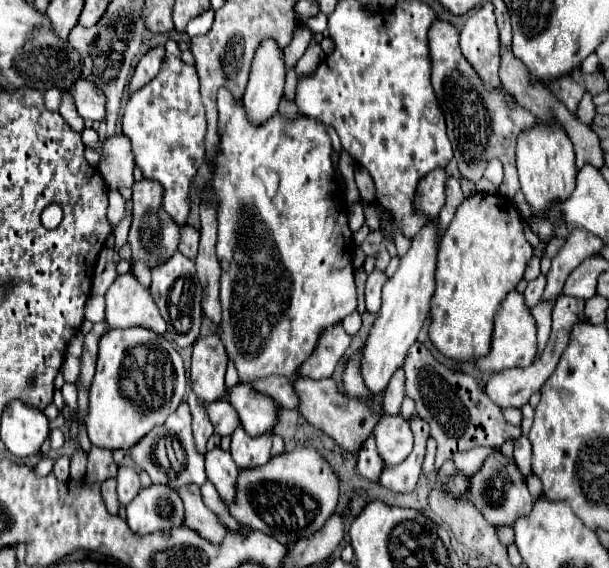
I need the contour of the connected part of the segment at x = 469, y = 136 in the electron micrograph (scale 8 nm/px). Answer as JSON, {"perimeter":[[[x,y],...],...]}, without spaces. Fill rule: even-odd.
{"perimeter":[[[436,20],[432,24],[428,36],[430,36],[430,56],[432,56],[432,86],[434,86],[438,104],[444,112],[444,118],[448,124],[448,138],[450,138],[452,148],[454,148],[454,160],[458,162],[462,176],[472,180],[472,182],[478,182],[486,170],[486,164],[492,158],[498,158],[504,166],[504,198],[512,200],[516,196],[516,192],[520,190],[518,170],[516,170],[516,138],[524,128],[532,126],[536,122],[536,118],[518,104],[510,106],[500,90],[490,90],[488,86],[484,86],[484,82],[480,82],[480,76],[476,74],[476,70],[472,68],[472,64],[468,64],[468,60],[460,52],[458,30],[450,22]]]}

